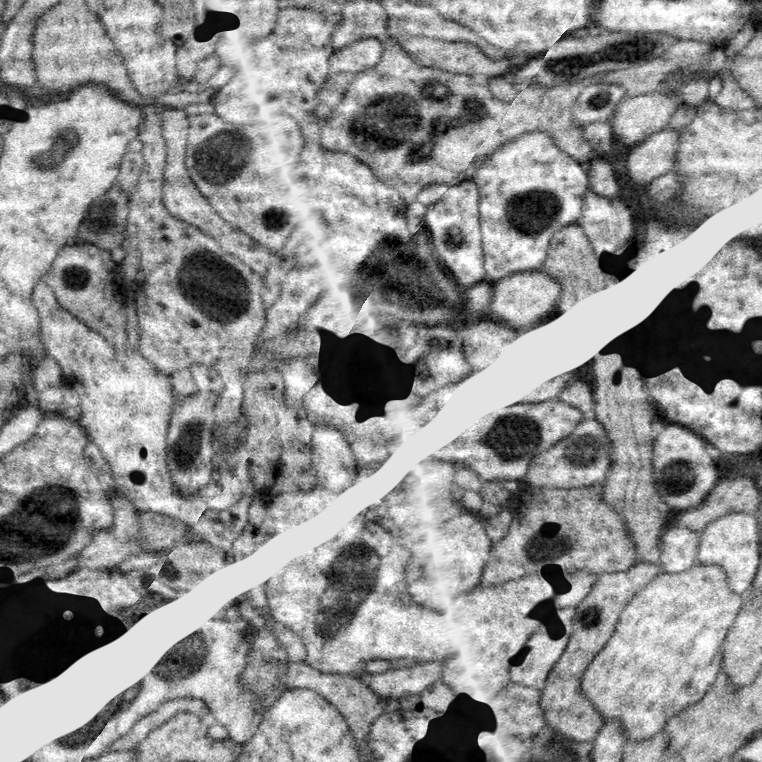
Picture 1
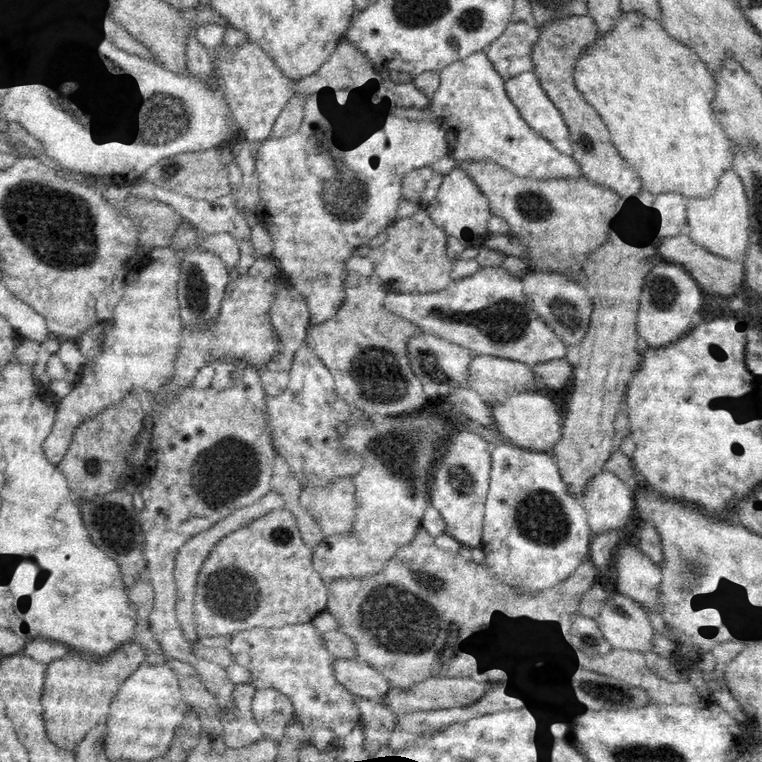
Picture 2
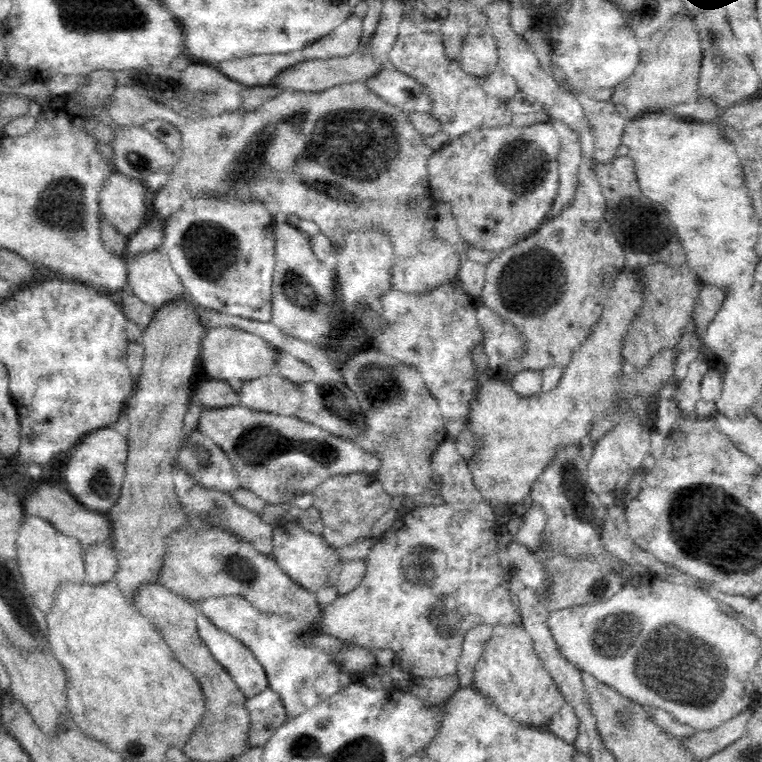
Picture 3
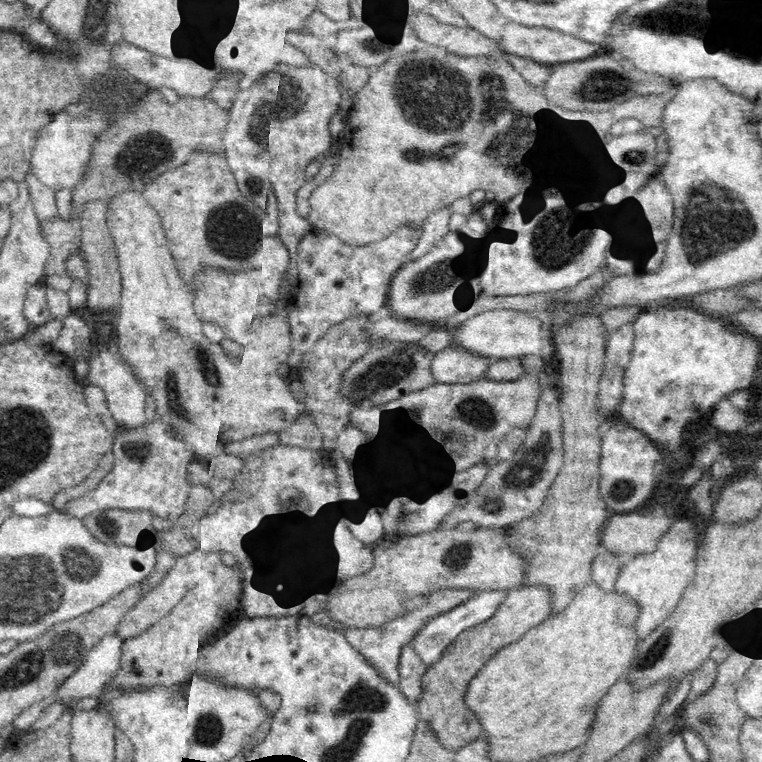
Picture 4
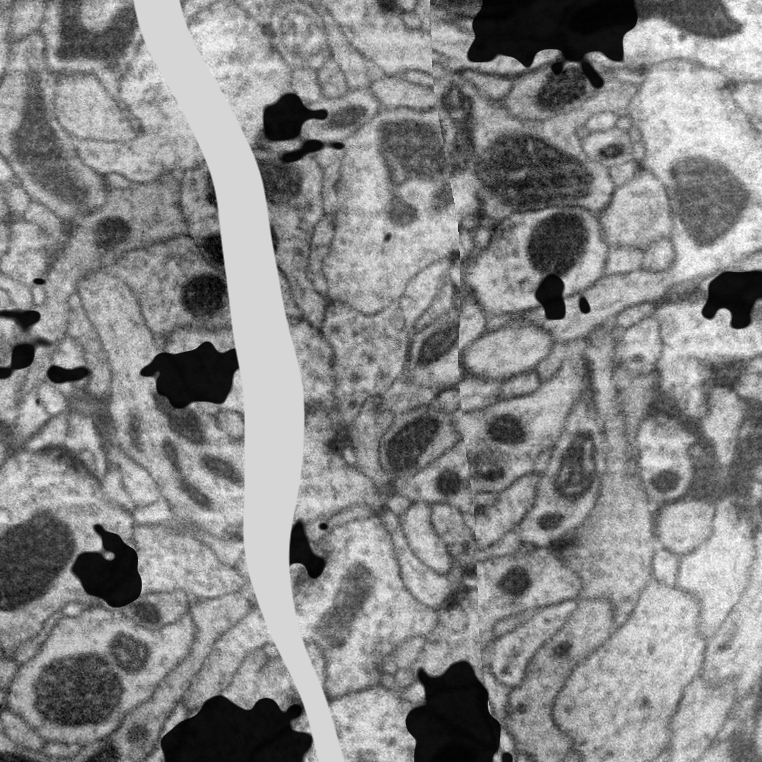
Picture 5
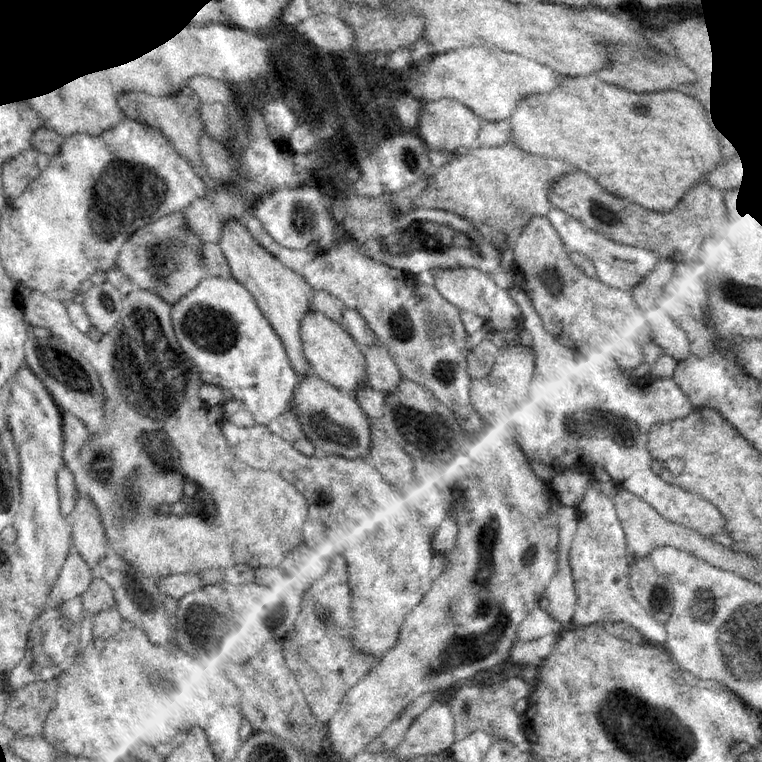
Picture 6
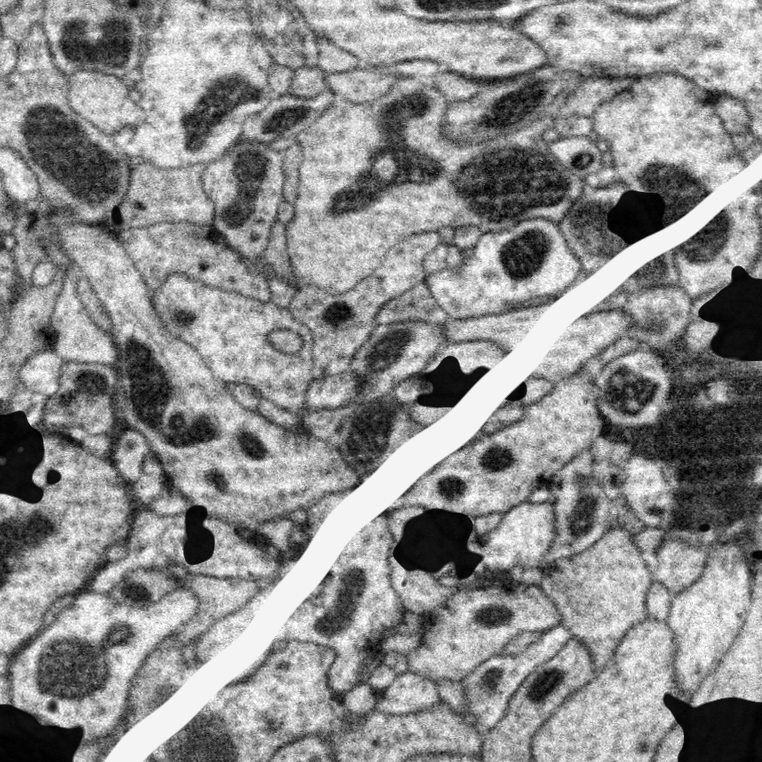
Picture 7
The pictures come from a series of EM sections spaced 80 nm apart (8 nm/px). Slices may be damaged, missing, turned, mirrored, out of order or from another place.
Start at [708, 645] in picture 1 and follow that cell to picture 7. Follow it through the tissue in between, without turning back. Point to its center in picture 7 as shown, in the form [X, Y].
[596, 752]

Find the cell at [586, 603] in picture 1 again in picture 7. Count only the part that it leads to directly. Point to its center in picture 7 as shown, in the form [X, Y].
[508, 747]

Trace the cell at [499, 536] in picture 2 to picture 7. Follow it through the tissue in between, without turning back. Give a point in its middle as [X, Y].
[532, 261]

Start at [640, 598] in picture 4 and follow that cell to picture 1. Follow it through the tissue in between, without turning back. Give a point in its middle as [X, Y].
[731, 541]

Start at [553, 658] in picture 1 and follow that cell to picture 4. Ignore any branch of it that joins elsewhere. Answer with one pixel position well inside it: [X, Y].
[438, 634]

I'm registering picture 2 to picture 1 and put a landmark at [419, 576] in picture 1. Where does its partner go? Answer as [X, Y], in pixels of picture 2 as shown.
[407, 195]

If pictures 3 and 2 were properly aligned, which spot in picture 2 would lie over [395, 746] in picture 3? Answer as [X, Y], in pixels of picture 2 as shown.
[378, 16]

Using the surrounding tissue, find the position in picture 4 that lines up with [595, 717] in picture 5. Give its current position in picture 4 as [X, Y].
[501, 711]

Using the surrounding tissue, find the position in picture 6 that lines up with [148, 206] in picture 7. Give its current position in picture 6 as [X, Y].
[284, 700]

